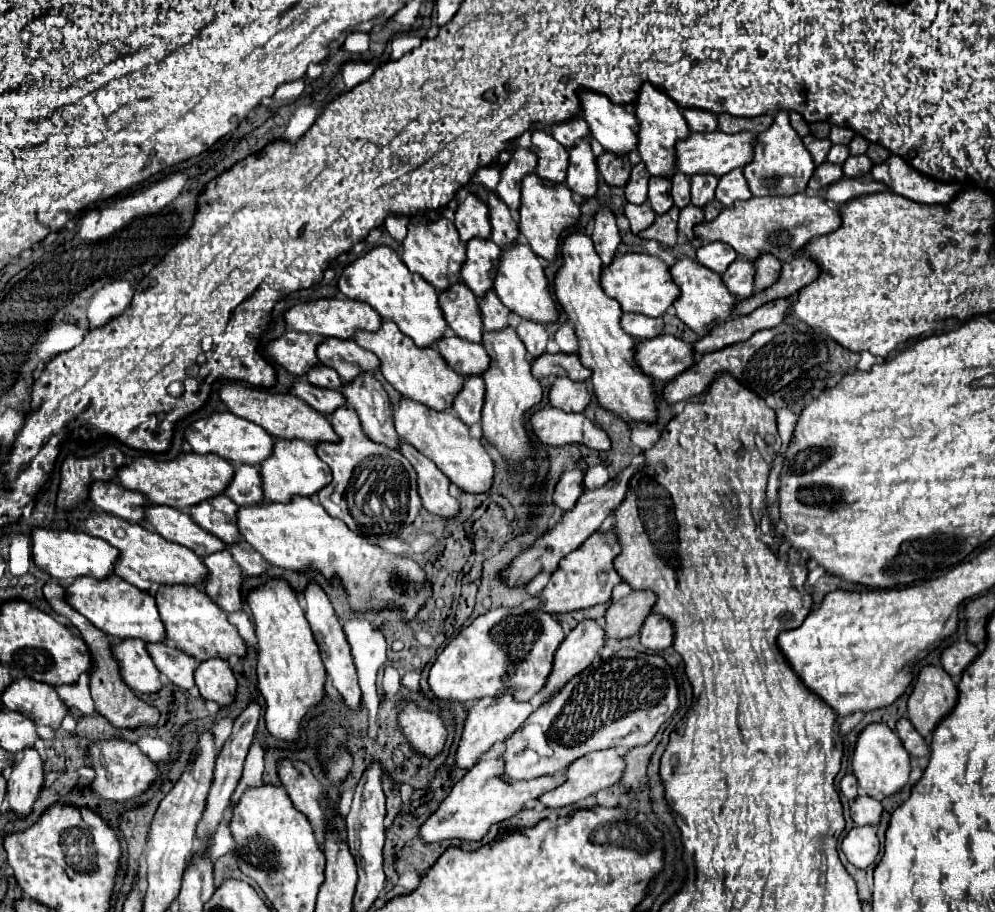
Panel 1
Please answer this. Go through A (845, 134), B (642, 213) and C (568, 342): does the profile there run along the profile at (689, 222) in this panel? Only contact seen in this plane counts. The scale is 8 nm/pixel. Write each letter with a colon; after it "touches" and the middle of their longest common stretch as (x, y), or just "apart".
A: apart
B: apart
C: apart

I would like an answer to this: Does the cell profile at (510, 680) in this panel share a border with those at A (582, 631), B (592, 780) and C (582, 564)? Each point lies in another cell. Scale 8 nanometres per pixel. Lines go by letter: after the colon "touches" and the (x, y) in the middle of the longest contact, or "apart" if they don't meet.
A: touches (553, 660)
B: apart
C: touches (547, 612)

